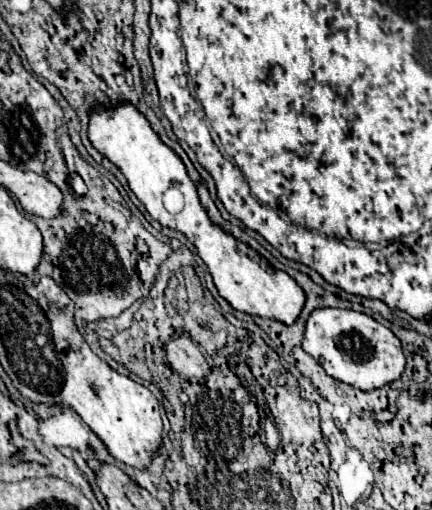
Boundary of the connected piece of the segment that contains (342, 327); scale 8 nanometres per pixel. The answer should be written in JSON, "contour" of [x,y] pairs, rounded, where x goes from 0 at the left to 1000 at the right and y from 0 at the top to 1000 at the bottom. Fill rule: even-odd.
{"contour":[[[731,606],[708,633],[699,684],[722,696],[764,739],[833,767],[880,763],[926,743],[940,712],[926,665],[898,641],[856,618],[810,606]]]}

